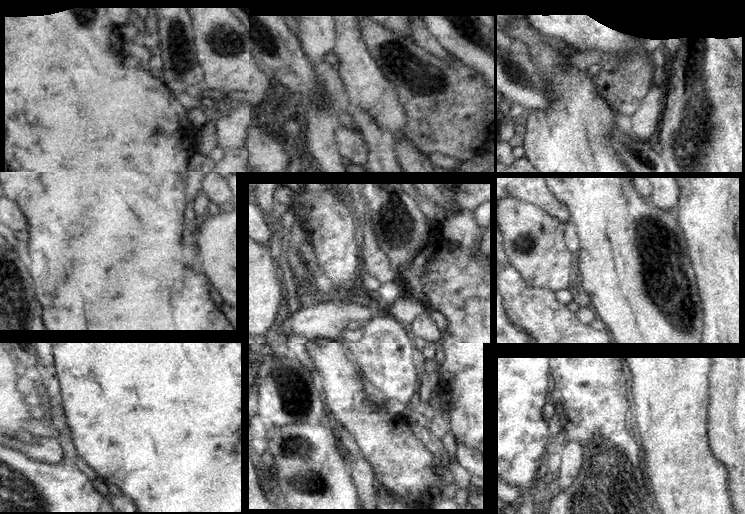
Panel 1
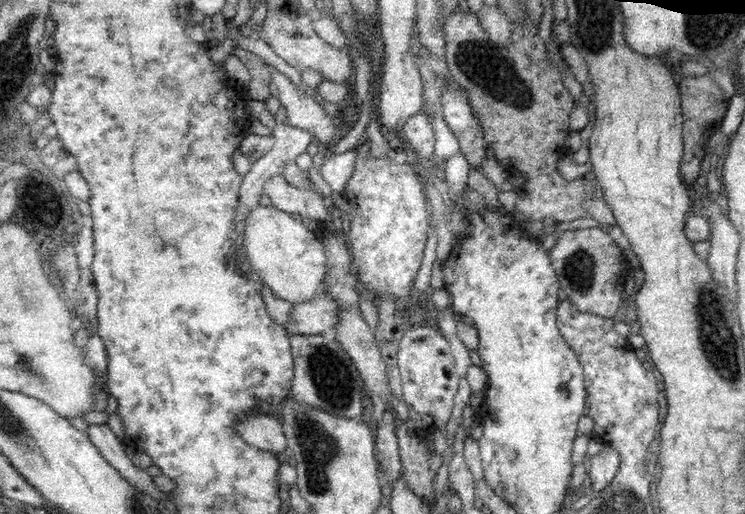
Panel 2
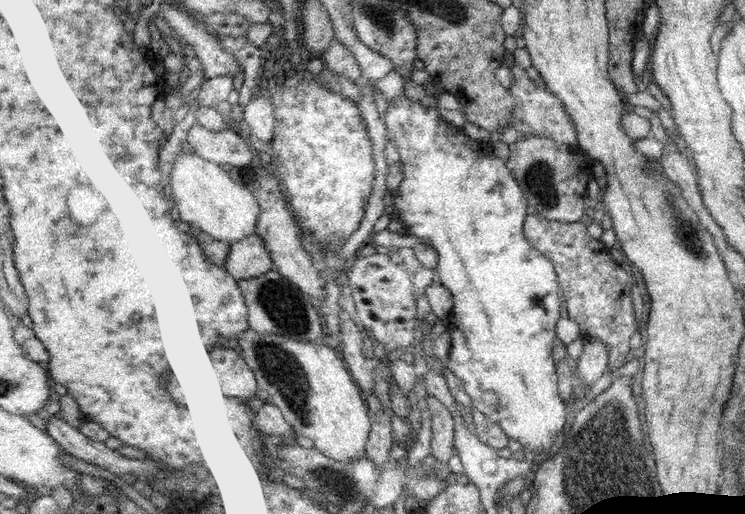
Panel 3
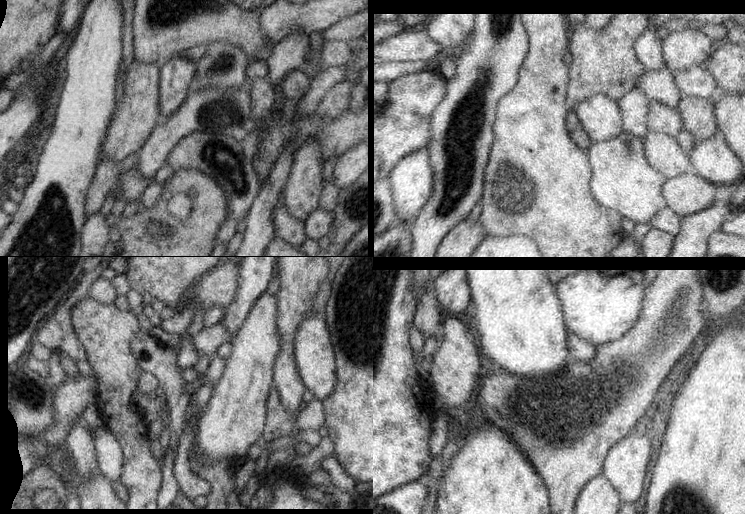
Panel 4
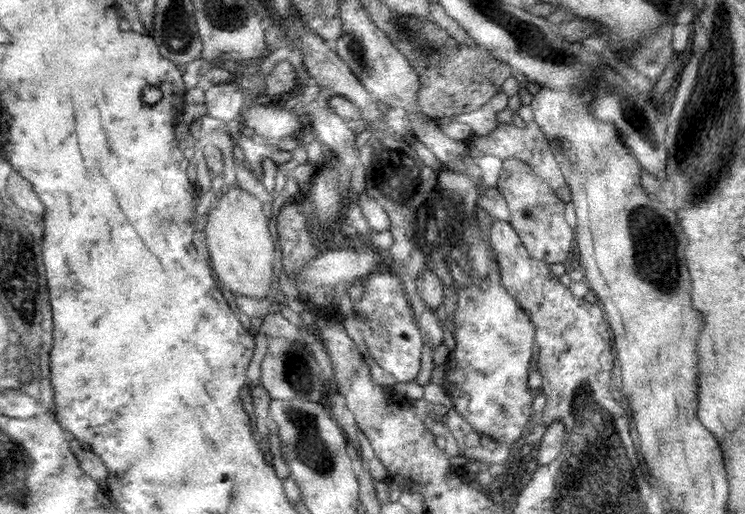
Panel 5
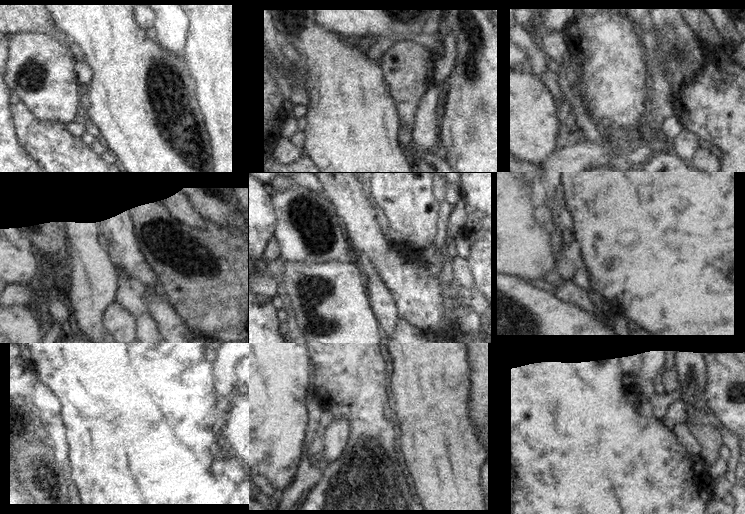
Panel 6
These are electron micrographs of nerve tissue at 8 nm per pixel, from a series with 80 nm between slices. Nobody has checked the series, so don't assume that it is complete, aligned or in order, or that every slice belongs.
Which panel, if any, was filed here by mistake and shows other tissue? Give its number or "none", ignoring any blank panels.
4

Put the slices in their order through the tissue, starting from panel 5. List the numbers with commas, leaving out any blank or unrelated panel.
5, 1, 6, 2, 3

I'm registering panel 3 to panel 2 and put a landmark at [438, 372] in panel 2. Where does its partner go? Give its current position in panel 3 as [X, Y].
[395, 294]

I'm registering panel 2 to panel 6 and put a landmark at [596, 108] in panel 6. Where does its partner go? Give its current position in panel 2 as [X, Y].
[368, 266]

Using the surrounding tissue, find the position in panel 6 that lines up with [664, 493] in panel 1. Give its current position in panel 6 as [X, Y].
[423, 478]

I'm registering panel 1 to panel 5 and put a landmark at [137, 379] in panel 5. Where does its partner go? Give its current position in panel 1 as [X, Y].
[148, 415]

